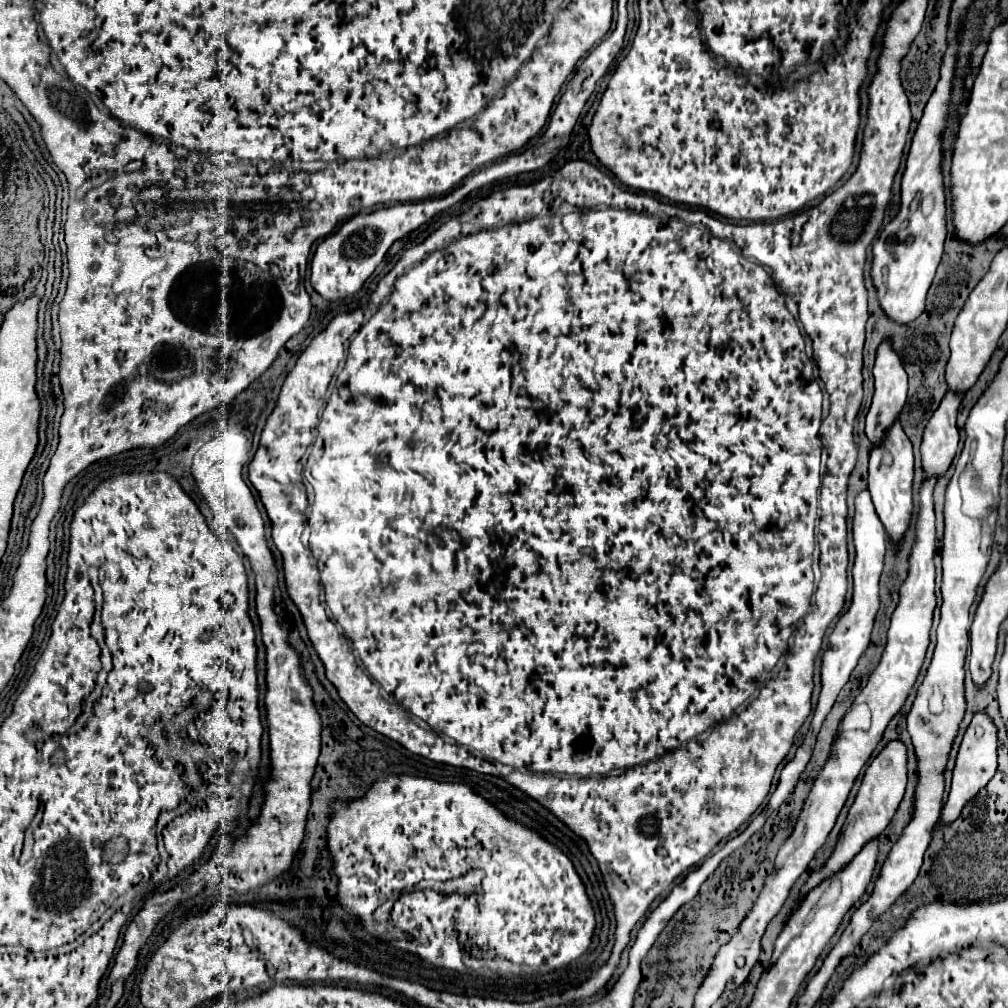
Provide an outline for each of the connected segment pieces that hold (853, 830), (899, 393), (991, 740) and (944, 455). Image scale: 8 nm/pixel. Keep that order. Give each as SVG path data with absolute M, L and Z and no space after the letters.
M894 740L894 742L888 742L888 746L874 758L874 762L868 766L864 778L862 778L862 786L856 794L856 800L848 812L848 818L842 826L842 832L840 832L840 838L836 842L836 848L832 850L830 858L826 860L826 864L818 870L818 872L812 872L810 878L806 880L806 884L802 886L800 890L800 896L790 912L790 916L798 910L800 902L804 900L804 894L808 894L808 890L814 890L816 886L820 886L820 882L824 882L824 878L828 876L834 876L836 872L840 872L844 866L848 866L848 862L852 860L852 856L856 856L862 846L866 846L868 842L872 842L874 838L880 836L880 832L888 826L890 818L894 816L902 796L904 796L904 790L906 790L906 746L900 742L900 740Z
M892 342L880 344L876 354L876 364L874 364L874 378L876 378L876 394L866 414L866 436L872 442L872 446L880 446L882 436L888 432L888 428L896 422L898 414L902 412L906 402L906 392L908 392L908 376L904 372L900 356L892 350Z
M976 712L958 750L958 758L956 758L956 766L952 772L952 788L950 788L950 796L946 806L942 808L942 822L952 822L960 816L962 806L974 796L978 794L980 788L984 788L988 784L988 780L994 776L996 772L996 748L998 748L998 728L994 724L994 720L984 714L984 712Z
M946 394L938 410L932 414L924 430L924 440L920 446L922 468L926 478L942 478L956 452L958 452L958 428L956 414L962 402L962 394Z

